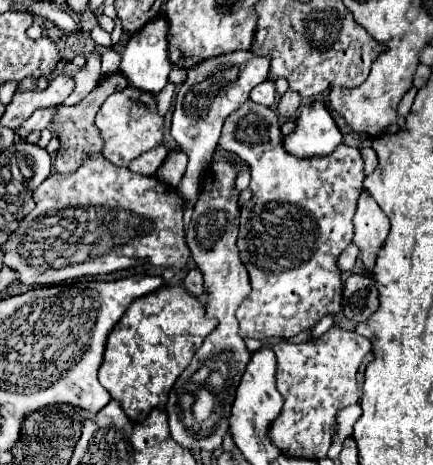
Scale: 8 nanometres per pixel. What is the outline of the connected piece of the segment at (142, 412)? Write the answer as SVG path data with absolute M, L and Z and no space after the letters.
M165 284L159 290L133 300L131 306L127 308L127 312L123 314L123 318L115 324L115 328L111 330L111 334L107 338L105 358L99 368L99 382L109 390L113 400L121 402L125 414L133 422L143 422L143 418L147 418L147 414L153 408L163 406L167 402L167 394L173 388L175 380L189 366L193 354L199 350L205 336L215 326L217 326L215 318L205 316L205 306L195 296L191 296L181 286Z

